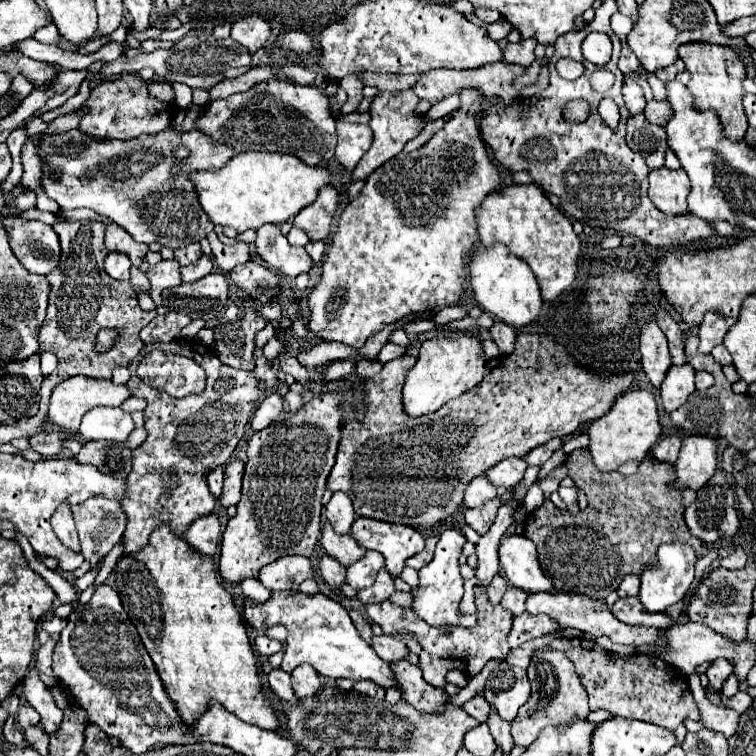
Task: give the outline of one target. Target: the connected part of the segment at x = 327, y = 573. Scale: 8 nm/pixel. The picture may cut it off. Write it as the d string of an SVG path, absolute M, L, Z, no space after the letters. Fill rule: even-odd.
M324 554L320 560L320 572L322 572L322 578L326 580L326 584L334 590L340 590L340 586L346 584L346 568L342 568L328 554Z

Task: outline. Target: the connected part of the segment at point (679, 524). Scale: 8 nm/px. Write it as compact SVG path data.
M576 450L566 458L568 476L588 496L588 508L570 514L544 500L540 508L528 514L524 536L538 548L538 560L544 574L560 592L578 592L604 600L618 588L626 574L640 574L656 562L656 550L664 542L690 542L702 554L704 542L690 536L684 522L682 492L670 488L676 482L676 468L666 462L644 458L636 476L616 482L594 482L590 478L590 452Z

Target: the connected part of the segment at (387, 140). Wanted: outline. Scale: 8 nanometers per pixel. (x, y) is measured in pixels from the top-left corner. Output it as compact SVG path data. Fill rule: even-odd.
M404 90L404 92L380 92L372 106L370 106L370 128L374 134L374 142L370 146L370 150L360 158L358 166L352 172L352 182L356 180L366 180L376 168L380 168L384 162L388 162L392 156L398 156L404 148L404 144L408 140L412 140L414 136L420 134L422 126L424 126L424 118L414 114L414 108L418 104L418 96L414 96L414 90Z

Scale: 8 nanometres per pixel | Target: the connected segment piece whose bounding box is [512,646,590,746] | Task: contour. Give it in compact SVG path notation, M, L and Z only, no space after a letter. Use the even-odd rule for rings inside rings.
M542 646L532 652L530 666L528 666L528 680L532 684L530 700L518 710L518 716L512 722L512 738L516 746L530 746L542 728L550 724L568 722L574 716L586 718L588 708L588 694L576 674L574 664L566 658L564 652L552 650L550 646Z

